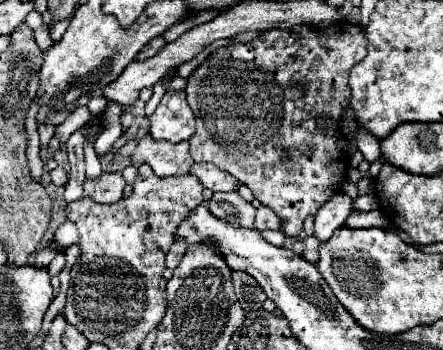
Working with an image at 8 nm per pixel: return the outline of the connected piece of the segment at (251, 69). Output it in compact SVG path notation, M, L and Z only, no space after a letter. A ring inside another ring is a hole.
M335 23L335 25L329 25L325 29L315 29L315 27L307 27L307 25L301 25L301 27L293 27L293 29L285 29L285 31L279 31L279 29L273 29L273 31L263 31L255 41L251 43L231 43L231 45L225 45L217 51L213 51L201 67L197 67L189 79L187 79L187 99L189 99L189 105L195 113L195 119L197 119L197 133L189 139L191 143L191 155L197 163L213 163L217 165L219 169L231 173L239 183L247 185L251 191L253 191L253 197L273 209L277 213L277 217L281 219L281 231L287 235L287 237L297 237L303 229L303 221L305 217L309 215L315 215L319 211L319 207L323 203L327 203L327 199L331 199L331 195L339 193L341 191L341 183L343 179L347 177L347 167L349 167L349 155L345 153L343 147L337 145L337 141L341 139L339 135L339 125L341 125L341 115L345 113L345 109L349 107L349 97L351 97L351 89L349 89L349 71L353 65L357 65L359 61L363 61L367 55L367 39L365 39L365 29L359 27L359 25L351 25L351 23ZM317 117L325 119L325 125L327 125L327 131L319 131L319 125L317 125ZM283 149L287 149L289 157L287 159L281 159L283 155Z

